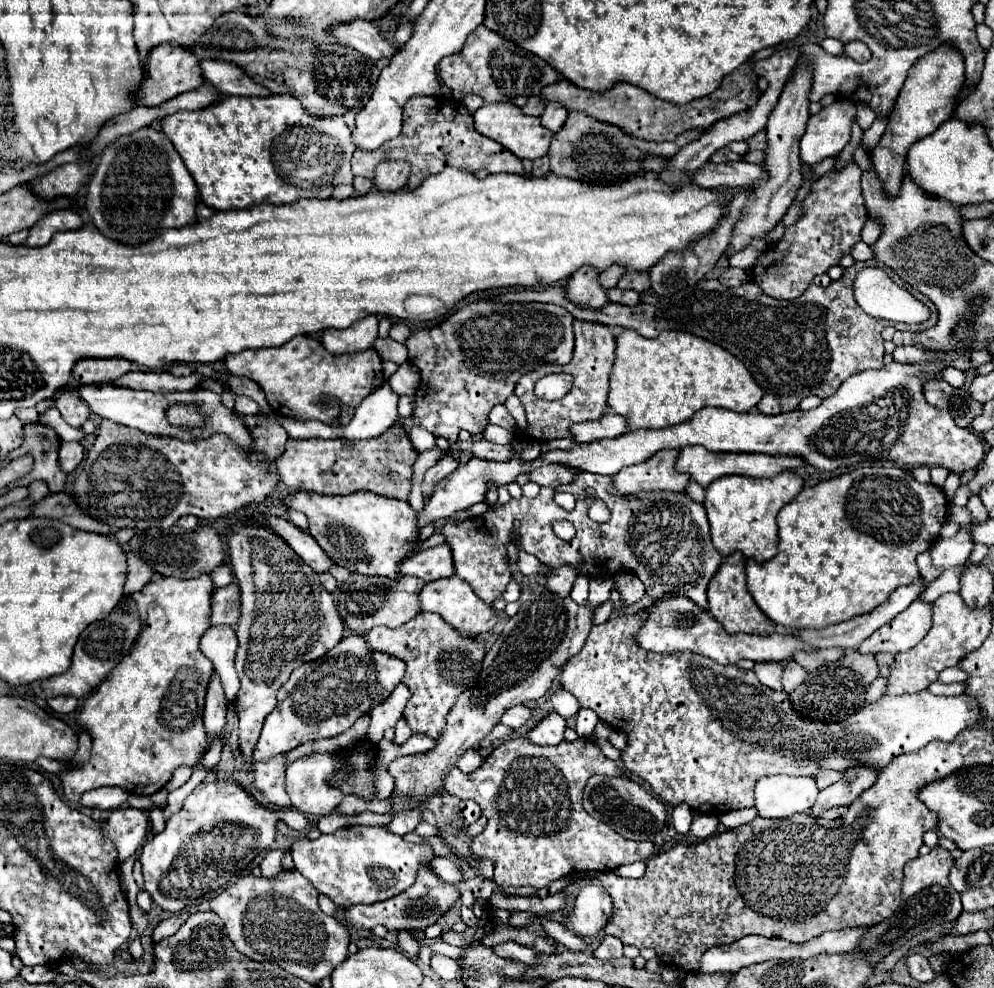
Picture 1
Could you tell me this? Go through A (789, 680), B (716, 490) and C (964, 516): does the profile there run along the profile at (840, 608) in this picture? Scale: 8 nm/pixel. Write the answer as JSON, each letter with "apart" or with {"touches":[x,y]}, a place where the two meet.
{"A":"apart","B":{"touches":[777,531]},"C":{"touches":[948,512]}}

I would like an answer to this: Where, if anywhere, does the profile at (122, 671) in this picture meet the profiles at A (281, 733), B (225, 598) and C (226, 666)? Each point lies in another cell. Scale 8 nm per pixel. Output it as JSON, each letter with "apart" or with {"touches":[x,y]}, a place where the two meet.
{"A":"apart","B":{"touches":[211,605]},"C":{"touches":[203,652]}}

